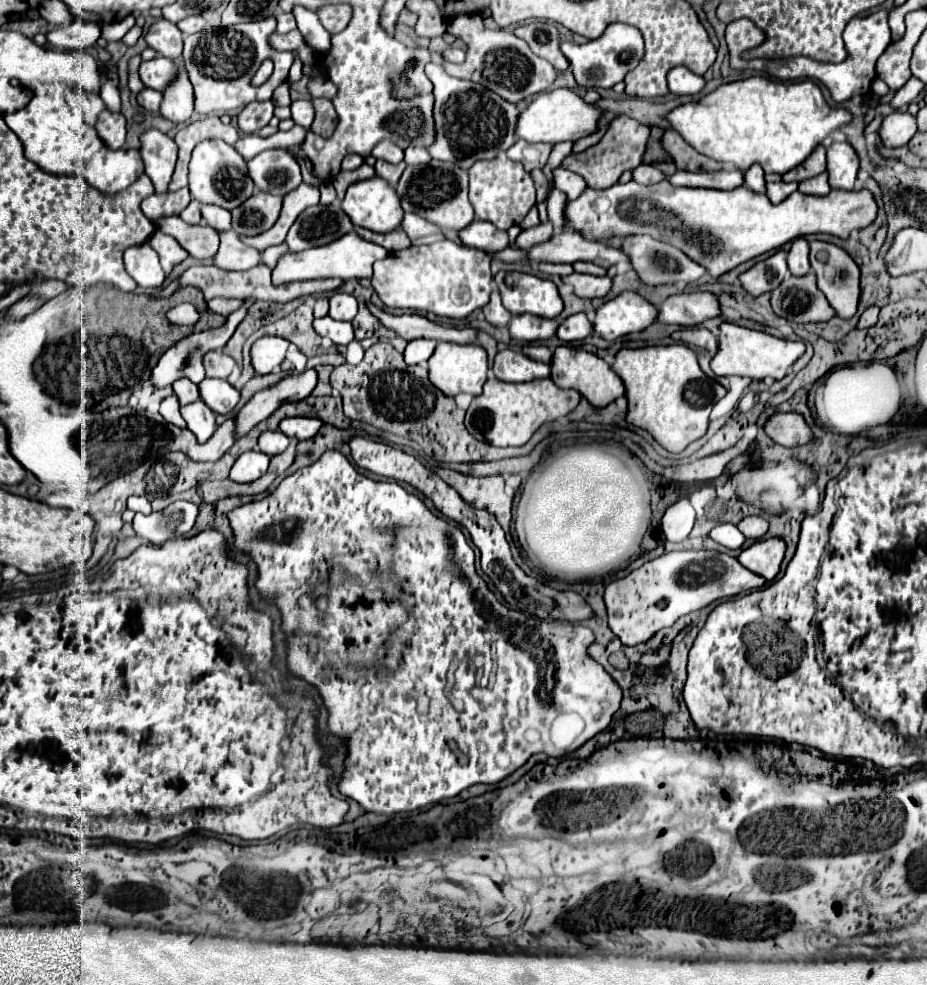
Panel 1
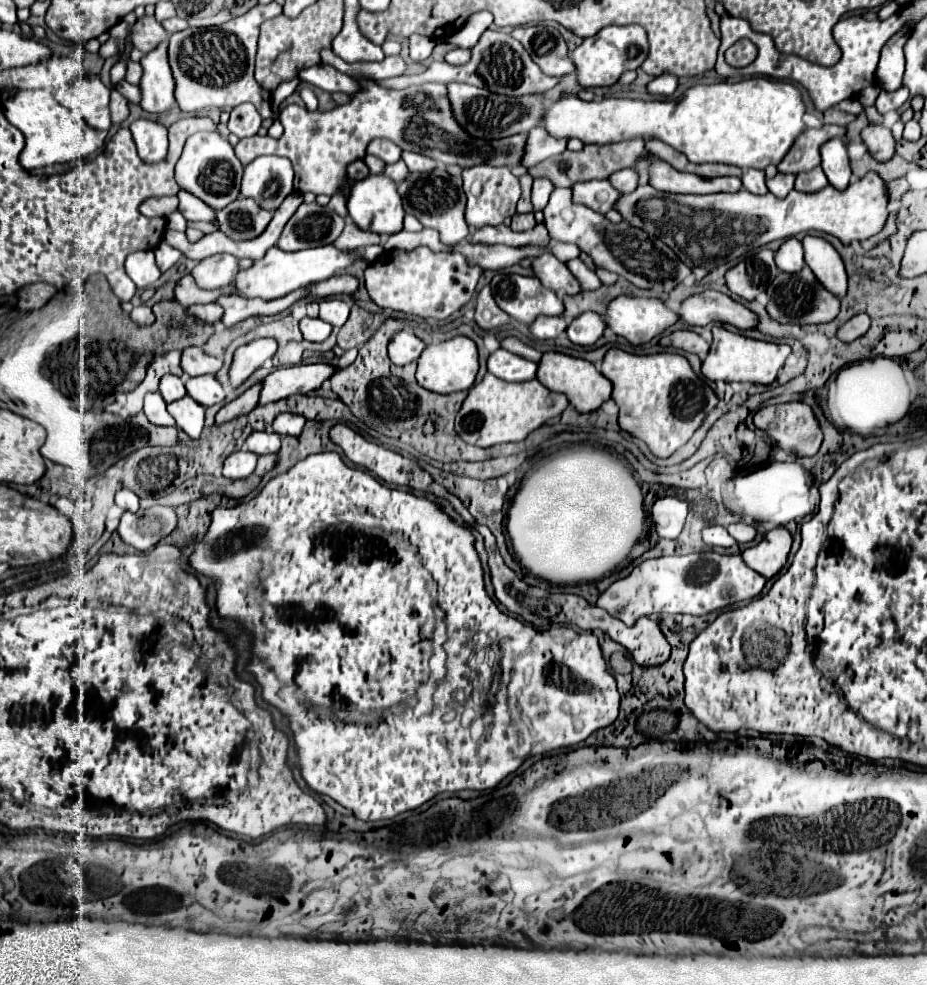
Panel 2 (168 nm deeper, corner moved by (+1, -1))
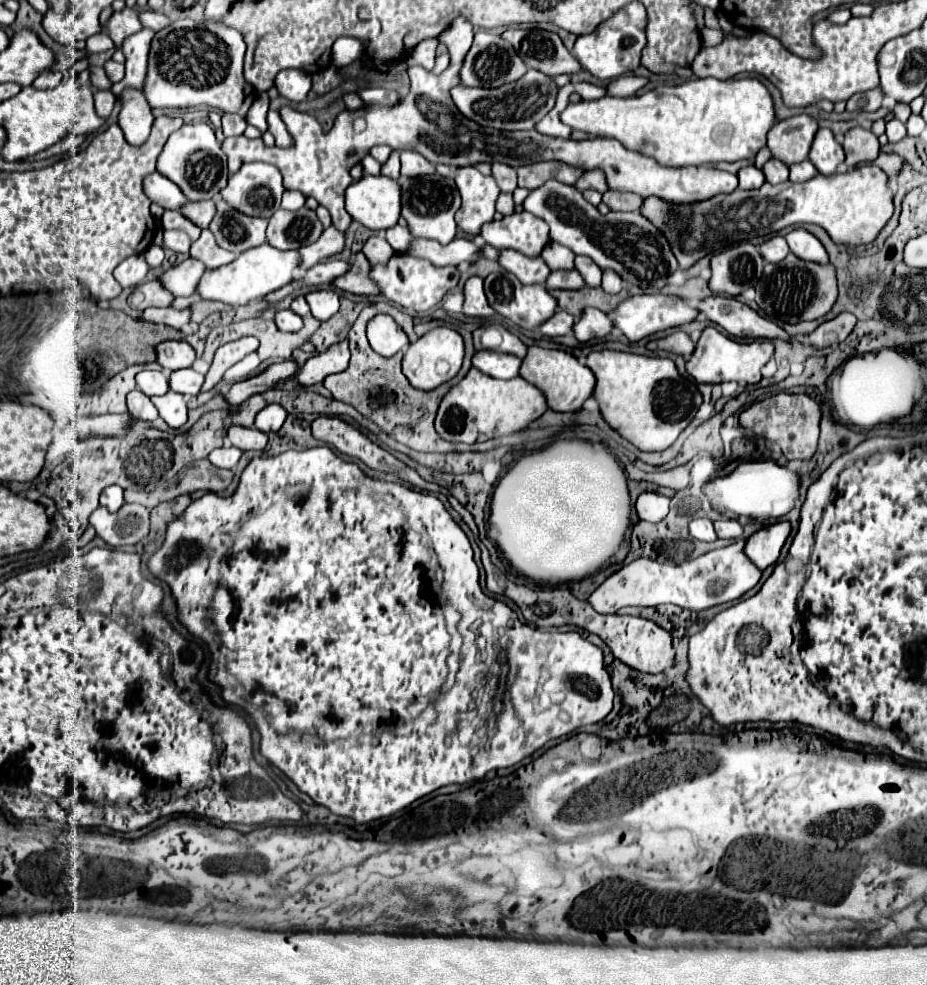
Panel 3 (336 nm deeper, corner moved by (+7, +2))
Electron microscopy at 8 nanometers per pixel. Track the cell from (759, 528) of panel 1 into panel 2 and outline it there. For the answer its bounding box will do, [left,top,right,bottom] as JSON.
[727,522,755,542]

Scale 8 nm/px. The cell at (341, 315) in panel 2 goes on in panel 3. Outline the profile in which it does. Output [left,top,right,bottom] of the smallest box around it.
[305,291,339,321]

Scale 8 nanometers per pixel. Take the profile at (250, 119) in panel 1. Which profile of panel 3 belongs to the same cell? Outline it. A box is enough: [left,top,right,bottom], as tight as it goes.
[223,113,247,137]

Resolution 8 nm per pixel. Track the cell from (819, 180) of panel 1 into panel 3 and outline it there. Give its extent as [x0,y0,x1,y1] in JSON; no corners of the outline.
[789,159,819,183]

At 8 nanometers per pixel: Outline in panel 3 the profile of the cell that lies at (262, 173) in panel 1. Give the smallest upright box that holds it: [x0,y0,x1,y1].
[221,161,285,219]

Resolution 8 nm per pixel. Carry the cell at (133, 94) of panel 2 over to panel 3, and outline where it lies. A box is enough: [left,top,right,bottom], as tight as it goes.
[89,67,113,91]

